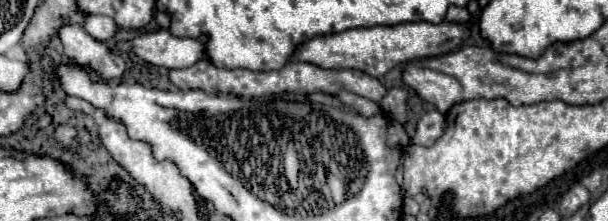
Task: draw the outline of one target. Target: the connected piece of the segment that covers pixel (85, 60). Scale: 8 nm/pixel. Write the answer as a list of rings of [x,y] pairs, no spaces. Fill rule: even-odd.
[[[64,26],[60,30],[60,40],[64,46],[64,54],[72,64],[90,68],[104,80],[120,78],[124,74],[126,64],[122,56],[106,48],[106,44],[88,36],[82,26]]]

